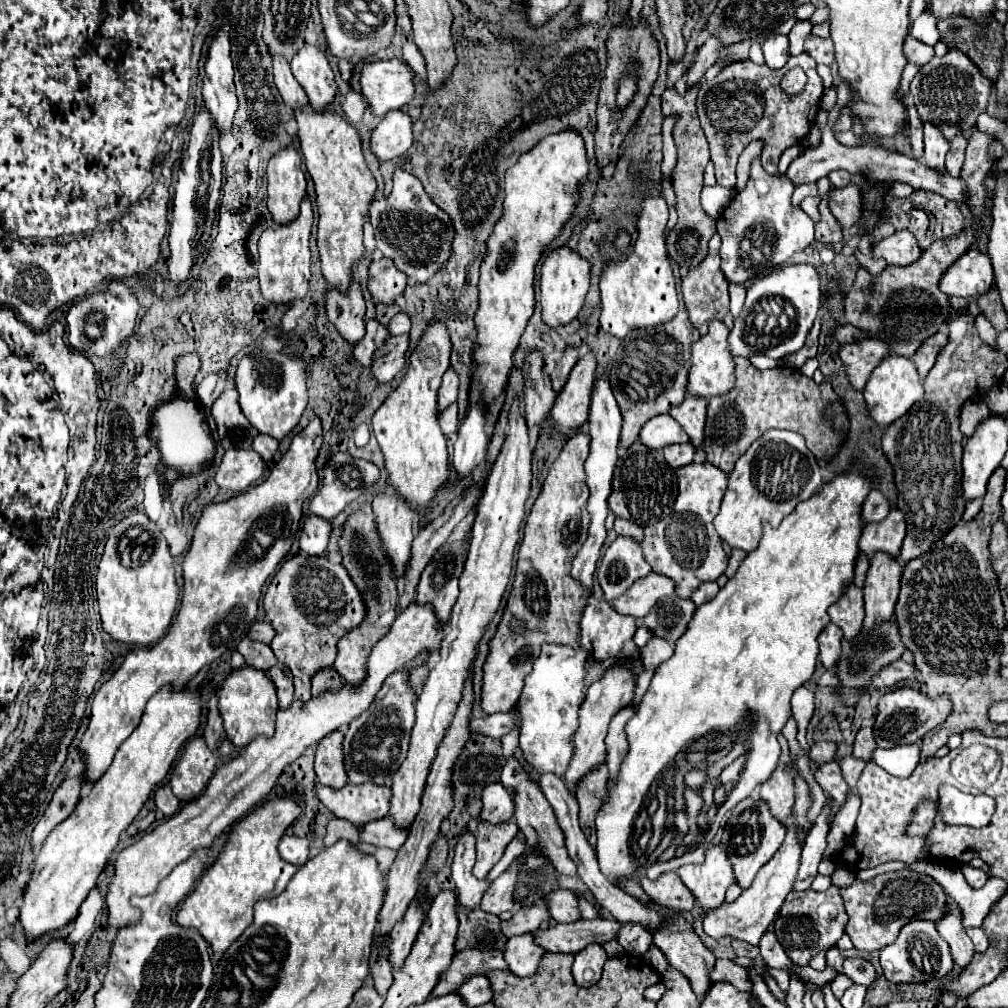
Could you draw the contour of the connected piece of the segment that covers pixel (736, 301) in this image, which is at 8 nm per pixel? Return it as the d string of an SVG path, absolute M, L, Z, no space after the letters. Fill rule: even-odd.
M730 284L730 312L734 316L740 314L744 306L744 296L746 296L746 290L742 284Z

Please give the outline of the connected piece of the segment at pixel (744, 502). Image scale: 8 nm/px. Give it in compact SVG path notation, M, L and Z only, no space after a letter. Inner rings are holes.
M768 430L760 440L756 440L746 454L742 454L734 466L734 470L728 476L728 490L722 500L720 512L714 518L714 526L720 534L720 538L730 544L732 548L740 548L744 552L752 552L758 548L758 542L762 538L762 524L768 522L772 528L776 528L786 514L790 514L798 502L808 500L818 492L822 486L822 472L820 466L806 448L806 442L802 440L800 434L790 432L790 430Z

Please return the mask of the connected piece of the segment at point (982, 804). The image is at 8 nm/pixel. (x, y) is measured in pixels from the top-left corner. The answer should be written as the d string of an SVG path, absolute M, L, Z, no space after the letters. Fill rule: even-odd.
M940 786L938 790L942 822L952 826L974 826L982 828L990 824L996 810L994 798L986 794L964 794L954 786Z

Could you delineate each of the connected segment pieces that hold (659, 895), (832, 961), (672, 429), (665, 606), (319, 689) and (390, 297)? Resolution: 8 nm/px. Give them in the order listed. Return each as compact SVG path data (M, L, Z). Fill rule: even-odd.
M666 872L656 882L642 878L640 886L648 894L648 898L660 908L668 908L676 914L682 914L694 908L694 896L690 894L690 890L684 886L684 882L676 872Z
M830 948L826 958L828 958L828 966L834 968L838 974L842 974L842 962L844 962L844 958L842 958L842 954L838 952L838 948Z
M658 414L644 424L640 442L650 448L664 448L668 444L688 442L688 434L678 426L678 422L674 422L674 418L670 418L670 414Z
M670 594L652 606L650 614L644 618L644 624L652 634L668 642L676 642L686 632L694 610L696 606L692 600L684 600L676 594Z
M326 666L318 670L318 674L314 674L312 678L312 696L320 696L326 690L336 690L340 682L342 682L342 676L334 672L334 666Z
M380 258L370 262L370 278L368 290L374 300L392 304L396 296L400 296L406 288L406 274L402 274L390 258Z

